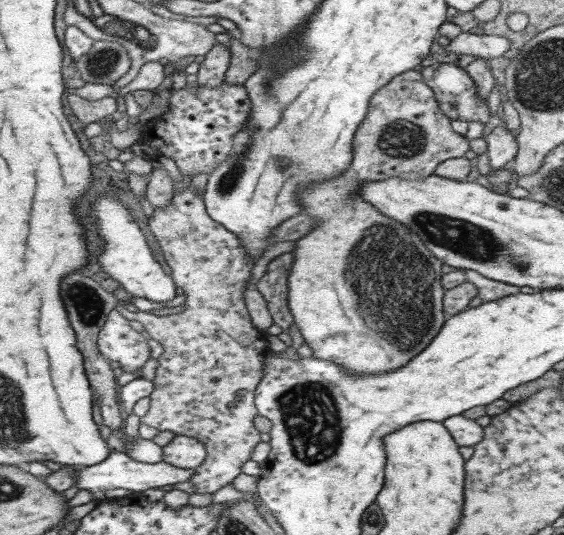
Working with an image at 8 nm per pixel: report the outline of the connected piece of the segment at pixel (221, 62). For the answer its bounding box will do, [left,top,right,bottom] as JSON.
[197,43,230,89]

